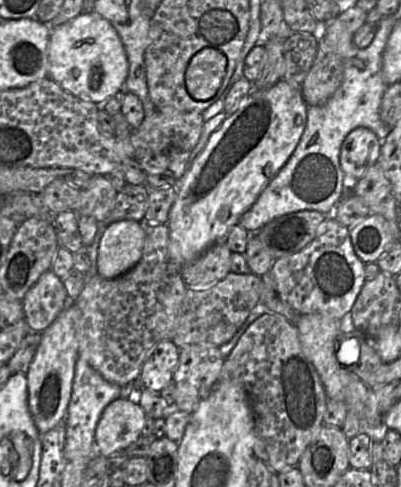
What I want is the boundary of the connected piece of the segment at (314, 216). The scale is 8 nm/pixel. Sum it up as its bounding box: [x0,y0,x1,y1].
[257,211,326,260]

